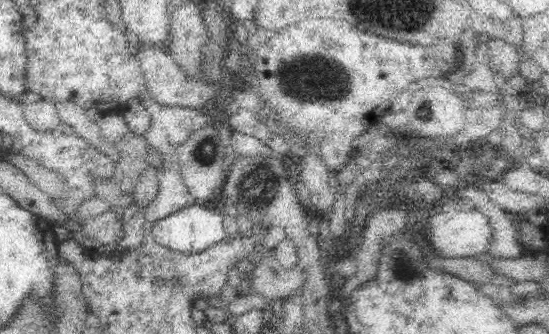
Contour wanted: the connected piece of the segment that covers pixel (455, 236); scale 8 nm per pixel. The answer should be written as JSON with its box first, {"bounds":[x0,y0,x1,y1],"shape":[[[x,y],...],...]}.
{"bounds":[425,207,493,258],"shape":[[[466,207],[464,210],[455,211],[449,210],[448,212],[439,211],[428,219],[428,223],[425,223],[427,241],[434,247],[438,255],[442,255],[444,258],[472,258],[476,255],[489,253],[490,244],[493,242],[492,226],[488,216],[476,210],[474,207]]]}

